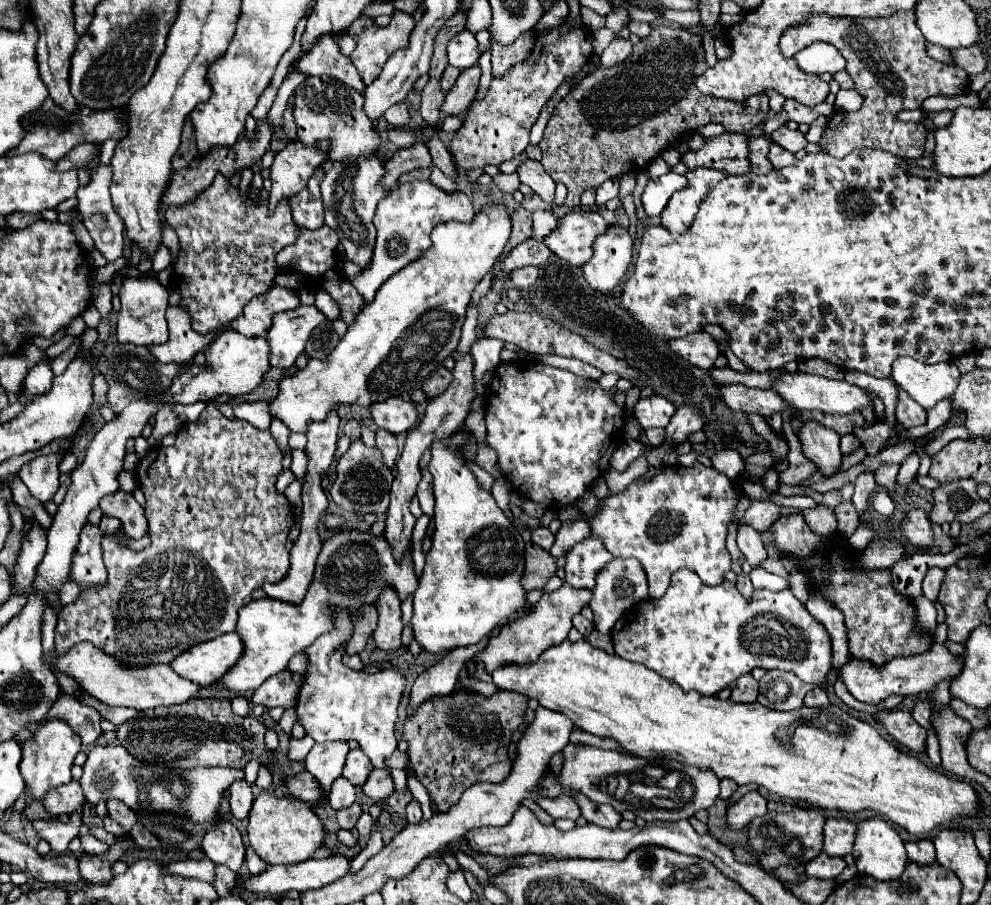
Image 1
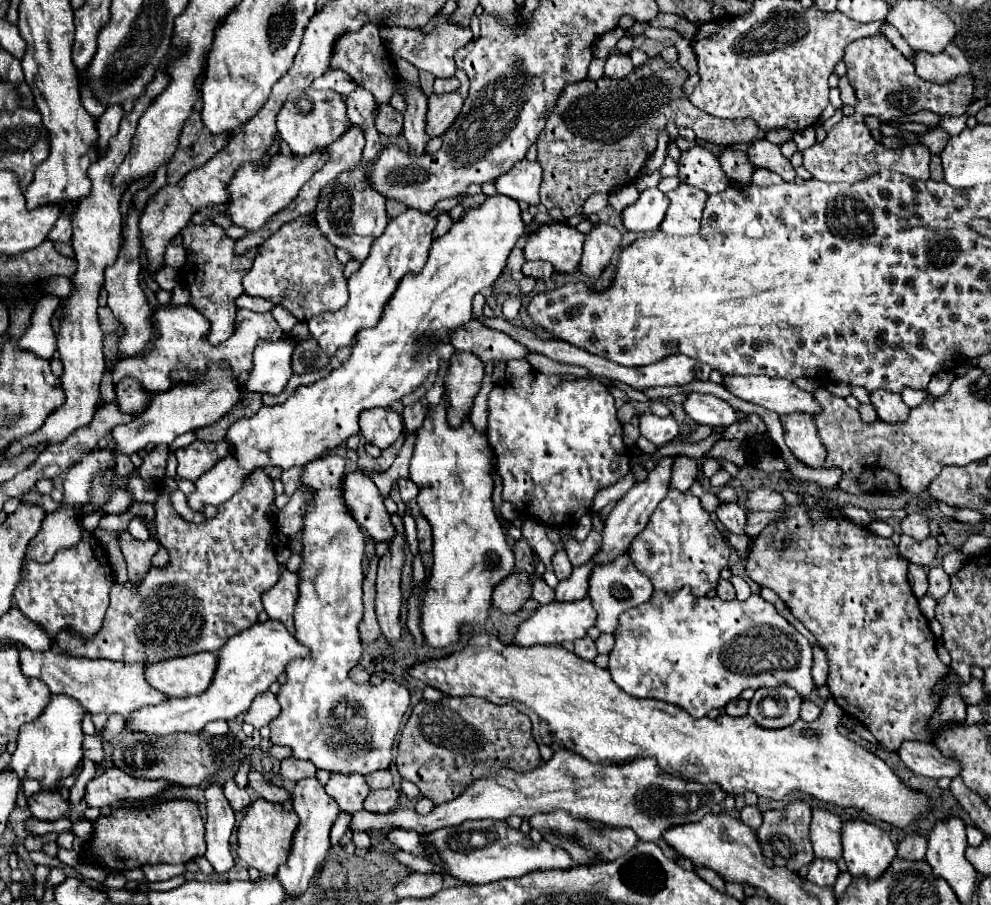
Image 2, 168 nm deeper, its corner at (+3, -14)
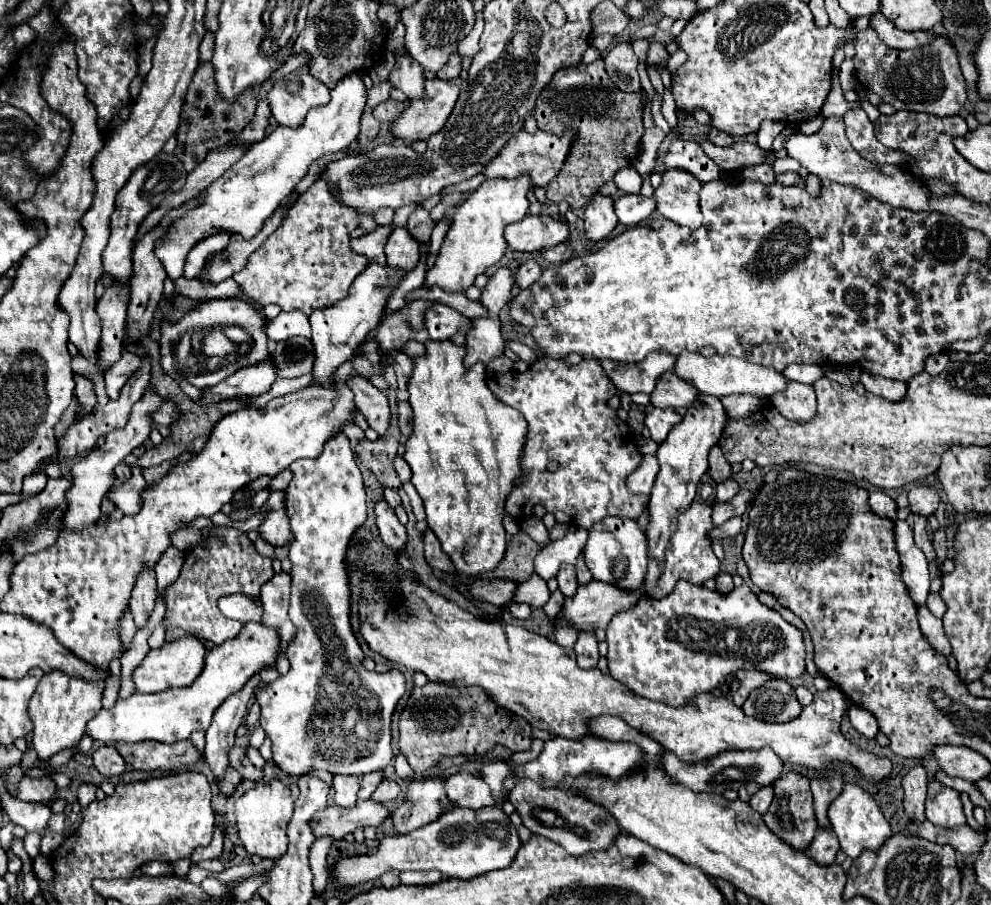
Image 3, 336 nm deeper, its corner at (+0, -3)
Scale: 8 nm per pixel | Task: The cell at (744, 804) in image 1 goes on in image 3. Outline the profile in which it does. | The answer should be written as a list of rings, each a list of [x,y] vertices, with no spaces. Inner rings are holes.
[[[761,787],[761,789],[751,797],[749,805],[763,815],[763,813],[767,813],[767,809],[769,809],[769,805],[771,805],[771,799],[773,799],[773,789],[771,789],[771,787]]]

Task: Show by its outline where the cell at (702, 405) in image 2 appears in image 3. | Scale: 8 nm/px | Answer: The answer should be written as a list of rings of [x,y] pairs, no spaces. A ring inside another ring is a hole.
[[[663,373],[651,393],[651,405],[657,409],[677,409],[695,405],[699,393],[691,393],[683,381],[675,381],[671,373]]]

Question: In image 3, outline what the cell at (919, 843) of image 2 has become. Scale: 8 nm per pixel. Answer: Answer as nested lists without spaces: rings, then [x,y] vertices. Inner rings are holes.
[[[915,765],[905,777],[903,777],[903,807],[905,813],[911,815],[913,821],[921,823],[925,821],[925,811],[923,811],[923,803],[927,797],[927,769],[923,765]]]

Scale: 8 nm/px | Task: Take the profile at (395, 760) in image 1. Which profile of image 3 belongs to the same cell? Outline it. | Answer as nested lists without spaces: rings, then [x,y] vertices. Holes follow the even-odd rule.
[[[379,771],[379,773],[369,773],[369,775],[365,775],[365,777],[361,779],[361,789],[359,789],[357,797],[359,797],[359,799],[369,799],[369,797],[373,795],[373,791],[377,789],[377,785],[381,783],[381,779],[383,779],[383,773],[381,773],[381,771]]]

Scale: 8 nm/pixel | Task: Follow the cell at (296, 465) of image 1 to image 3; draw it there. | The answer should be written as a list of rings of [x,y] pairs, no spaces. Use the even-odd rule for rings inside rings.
[[[381,499],[379,505],[375,505],[375,515],[377,515],[377,527],[383,543],[395,553],[403,551],[407,545],[407,531],[395,517],[393,509],[385,503],[385,499]]]

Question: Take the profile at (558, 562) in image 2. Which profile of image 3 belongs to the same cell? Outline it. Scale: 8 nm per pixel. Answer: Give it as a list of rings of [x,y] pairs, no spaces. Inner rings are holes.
[[[563,565],[557,573],[557,583],[559,583],[559,591],[565,597],[573,597],[577,593],[577,577],[575,577],[575,567],[573,565]]]

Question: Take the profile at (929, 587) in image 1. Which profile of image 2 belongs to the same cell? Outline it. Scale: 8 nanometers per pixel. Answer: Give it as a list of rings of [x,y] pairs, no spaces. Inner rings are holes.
[[[936,566],[928,572],[928,596],[934,600],[940,600],[950,588],[950,576],[942,570],[942,566]]]

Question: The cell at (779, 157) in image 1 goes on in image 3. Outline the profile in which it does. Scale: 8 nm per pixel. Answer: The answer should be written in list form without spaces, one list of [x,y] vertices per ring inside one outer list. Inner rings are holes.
[[[765,163],[743,169],[743,171],[741,171],[741,177],[743,177],[745,181],[749,181],[749,179],[751,179],[751,181],[765,183],[765,185],[769,185],[769,183],[773,183],[773,181],[775,181],[775,175],[773,175],[771,165],[765,165]]]

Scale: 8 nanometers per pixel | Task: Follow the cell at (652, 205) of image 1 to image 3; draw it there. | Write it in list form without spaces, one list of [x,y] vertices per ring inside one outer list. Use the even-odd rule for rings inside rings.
[[[621,195],[615,199],[615,215],[623,225],[637,225],[655,211],[655,201],[641,195]]]

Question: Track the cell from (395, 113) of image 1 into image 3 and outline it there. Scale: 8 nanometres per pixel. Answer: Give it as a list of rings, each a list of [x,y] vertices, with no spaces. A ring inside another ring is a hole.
[[[387,99],[387,101],[379,103],[379,105],[373,109],[373,117],[379,119],[381,123],[391,123],[395,117],[399,117],[399,113],[401,113],[403,109],[405,109],[405,103]]]

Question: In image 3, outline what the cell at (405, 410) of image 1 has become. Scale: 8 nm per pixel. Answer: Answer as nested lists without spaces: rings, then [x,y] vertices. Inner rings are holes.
[[[361,375],[349,377],[347,387],[355,395],[357,411],[361,411],[365,415],[371,429],[375,429],[379,435],[383,435],[389,427],[389,417],[391,417],[387,395],[383,391],[379,391],[377,387],[373,387],[369,383],[369,379],[365,379]]]

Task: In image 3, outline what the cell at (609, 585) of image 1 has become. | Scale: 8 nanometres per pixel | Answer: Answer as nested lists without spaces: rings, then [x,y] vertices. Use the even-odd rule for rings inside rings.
[[[605,517],[589,529],[587,543],[583,547],[583,559],[593,579],[619,585],[623,589],[637,589],[645,581],[647,573],[647,537],[639,525],[625,517]]]

